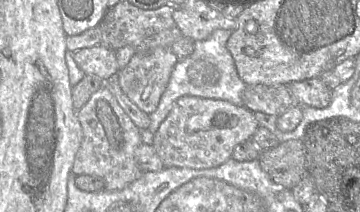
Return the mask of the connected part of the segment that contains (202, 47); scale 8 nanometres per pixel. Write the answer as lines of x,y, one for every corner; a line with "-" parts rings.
227,29
215,30
207,39
194,42
194,51
191,55
178,60
157,109
149,114
150,125
148,130
150,132
156,133
174,103
183,96
219,99
237,106
243,106
242,94
246,84
239,77
232,55
226,46
231,33
232,31

